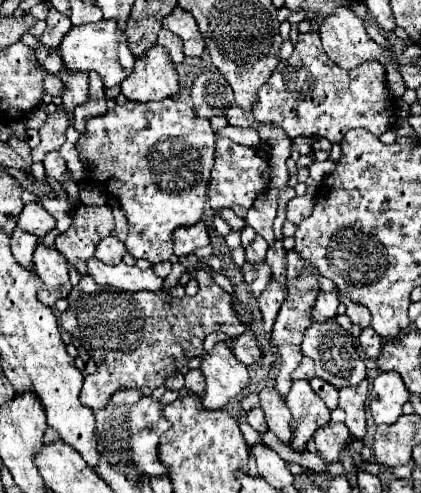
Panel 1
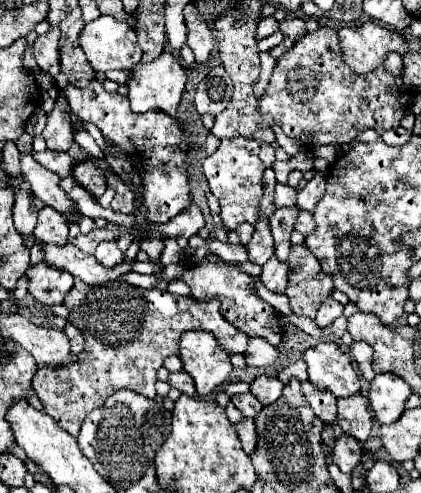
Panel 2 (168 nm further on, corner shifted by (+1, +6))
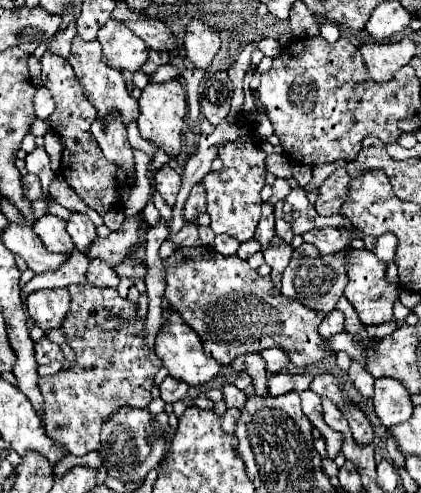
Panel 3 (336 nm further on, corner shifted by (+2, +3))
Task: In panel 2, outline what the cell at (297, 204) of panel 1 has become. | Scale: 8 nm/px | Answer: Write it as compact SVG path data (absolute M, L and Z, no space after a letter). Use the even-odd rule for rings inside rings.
M277 184L275 194L273 194L273 204L275 208L279 206L295 206L297 202L297 190L287 186L287 184Z

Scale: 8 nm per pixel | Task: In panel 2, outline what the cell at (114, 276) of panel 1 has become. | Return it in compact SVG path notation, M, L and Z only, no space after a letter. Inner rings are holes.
M41 244L43 248L43 262L47 266L53 266L57 270L65 270L75 278L81 278L85 284L105 284L111 280L117 280L121 274L127 274L131 270L129 264L121 262L115 268L97 266L95 256L83 254L77 246L65 244Z

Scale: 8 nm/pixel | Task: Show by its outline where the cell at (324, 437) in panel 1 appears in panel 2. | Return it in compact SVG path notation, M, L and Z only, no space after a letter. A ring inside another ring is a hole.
M343 434L337 438L335 442L335 450L333 450L333 462L339 466L341 472L351 474L355 470L355 466L361 462L361 444L355 442L355 438Z

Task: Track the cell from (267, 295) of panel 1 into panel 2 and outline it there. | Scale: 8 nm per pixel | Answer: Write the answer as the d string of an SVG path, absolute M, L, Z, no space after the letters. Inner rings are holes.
M275 256L271 260L267 260L267 264L263 266L263 274L261 274L261 282L265 284L267 290L273 292L285 292L287 286L287 264L279 262Z

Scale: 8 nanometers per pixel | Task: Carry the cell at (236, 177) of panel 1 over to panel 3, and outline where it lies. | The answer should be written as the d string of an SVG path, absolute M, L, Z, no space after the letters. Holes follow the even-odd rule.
M226 143L218 149L218 157L224 163L220 171L210 171L202 185L206 187L206 201L208 201L208 215L212 219L210 227L216 235L230 235L238 241L248 241L254 237L254 229L260 219L262 197L260 191L266 179L266 153L260 145L254 143Z

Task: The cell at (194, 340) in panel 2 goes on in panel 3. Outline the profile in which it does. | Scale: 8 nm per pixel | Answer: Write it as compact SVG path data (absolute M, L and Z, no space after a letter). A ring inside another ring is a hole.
M176 311L170 315L166 329L162 333L158 333L158 337L156 337L156 355L160 357L162 365L168 369L168 373L174 379L188 383L190 387L202 387L208 381L212 381L214 377L218 377L222 371L222 365L218 365L218 361L214 361L214 357L208 357L202 351L202 339L192 329L188 329L188 325L182 321L180 313L176 313Z

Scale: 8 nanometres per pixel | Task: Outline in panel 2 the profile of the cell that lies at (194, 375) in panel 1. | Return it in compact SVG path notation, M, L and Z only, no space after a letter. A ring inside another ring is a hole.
M183 370L181 372L173 372L173 374L169 374L167 382L171 384L171 388L177 388L187 396L195 396L195 386L193 386L193 382L191 382L187 372L183 372Z

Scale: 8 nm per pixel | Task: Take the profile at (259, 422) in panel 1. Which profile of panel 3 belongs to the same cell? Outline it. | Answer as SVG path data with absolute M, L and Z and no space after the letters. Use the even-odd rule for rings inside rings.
M226 385L222 389L222 393L224 393L224 401L226 401L228 407L234 407L234 409L240 409L242 411L242 405L246 405L246 399L248 399L244 391L240 391L234 385Z

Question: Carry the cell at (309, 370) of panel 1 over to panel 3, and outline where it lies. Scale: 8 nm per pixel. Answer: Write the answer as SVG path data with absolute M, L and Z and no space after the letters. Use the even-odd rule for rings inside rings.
M278 373L272 375L268 381L268 391L270 395L284 395L288 391L304 391L308 389L312 383L312 375L310 373Z

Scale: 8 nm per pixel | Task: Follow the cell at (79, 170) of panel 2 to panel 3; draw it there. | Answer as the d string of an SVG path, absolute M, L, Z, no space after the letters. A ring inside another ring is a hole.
M48 51L42 55L40 61L42 61L42 83L52 93L52 97L56 101L56 109L50 115L50 125L54 129L54 133L58 133L64 141L60 173L66 179L66 183L76 191L76 195L88 207L92 207L94 211L104 215L106 211L118 207L116 205L116 191L114 191L114 187L116 187L114 173L118 167L102 155L102 151L98 149L98 143L94 141L94 135L90 131L90 125L96 119L96 109L84 97L82 87L74 81L72 67L62 57Z

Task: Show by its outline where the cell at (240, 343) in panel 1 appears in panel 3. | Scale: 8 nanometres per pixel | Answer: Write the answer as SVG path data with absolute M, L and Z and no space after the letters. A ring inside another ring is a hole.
M270 347L270 349L264 349L262 353L262 359L266 361L266 371L268 373L280 373L280 369L284 369L288 365L288 357L282 349L278 347Z

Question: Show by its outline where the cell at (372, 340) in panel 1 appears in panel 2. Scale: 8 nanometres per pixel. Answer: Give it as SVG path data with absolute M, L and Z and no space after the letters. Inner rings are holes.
M353 342L349 352L351 352L353 362L361 370L361 376L367 382L371 382L375 378L375 372L371 370L371 346L367 346L367 342Z

